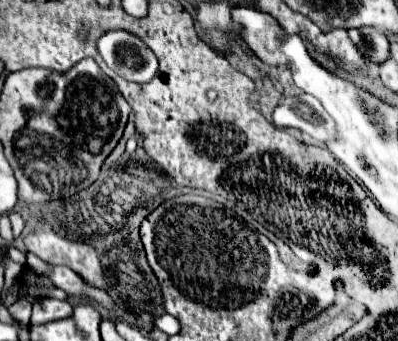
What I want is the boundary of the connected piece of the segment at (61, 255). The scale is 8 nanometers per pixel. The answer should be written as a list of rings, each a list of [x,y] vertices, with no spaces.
[[[31,235],[31,239],[23,239],[27,253],[37,255],[41,261],[45,261],[47,265],[55,267],[55,265],[65,265],[69,269],[73,269],[77,275],[83,277],[85,283],[93,285],[97,289],[107,289],[107,281],[100,264],[99,255],[87,243],[73,243],[69,239],[63,239],[61,235]]]

